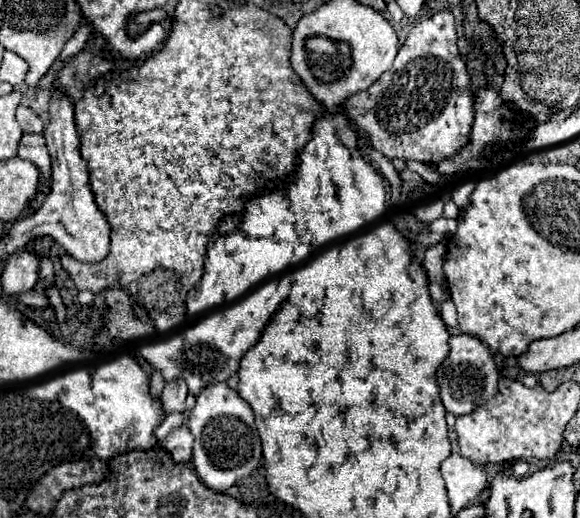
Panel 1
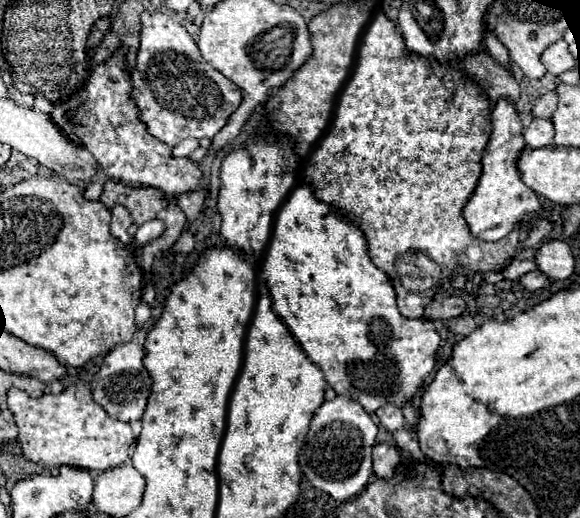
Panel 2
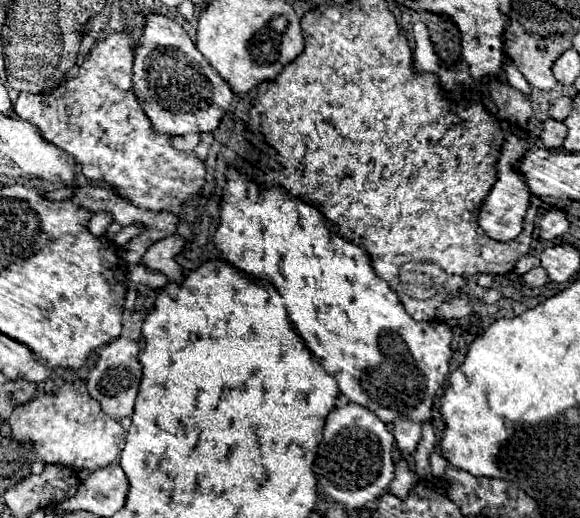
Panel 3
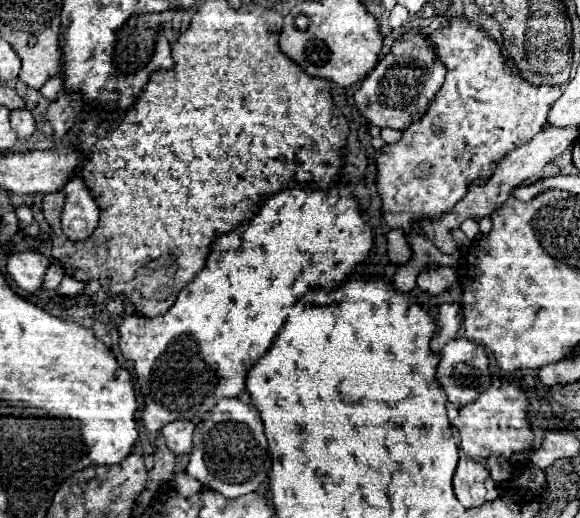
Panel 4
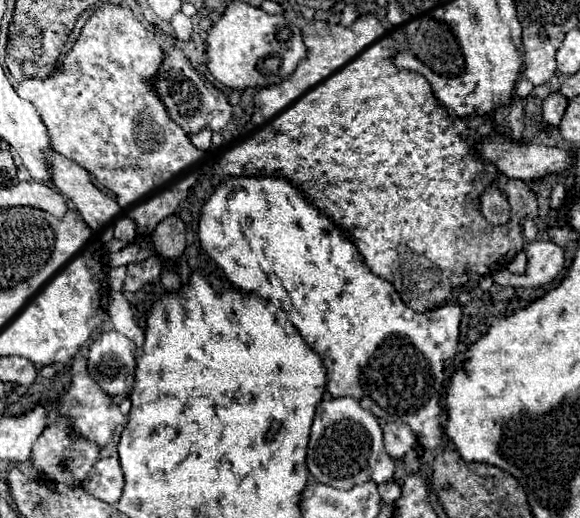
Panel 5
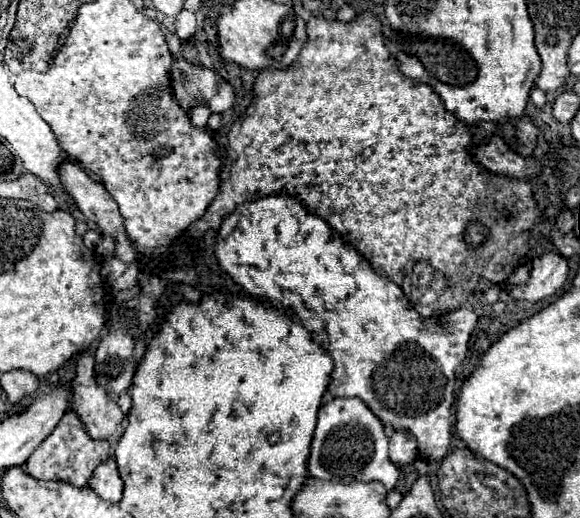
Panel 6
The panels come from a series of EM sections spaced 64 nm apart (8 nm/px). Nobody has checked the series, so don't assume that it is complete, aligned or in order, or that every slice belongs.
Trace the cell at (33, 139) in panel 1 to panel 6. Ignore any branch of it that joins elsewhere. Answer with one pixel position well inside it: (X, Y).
(567, 104)

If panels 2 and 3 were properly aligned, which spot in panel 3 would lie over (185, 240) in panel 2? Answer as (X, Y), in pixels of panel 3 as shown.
(177, 238)

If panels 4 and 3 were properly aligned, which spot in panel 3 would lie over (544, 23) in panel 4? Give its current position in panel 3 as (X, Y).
(35, 25)

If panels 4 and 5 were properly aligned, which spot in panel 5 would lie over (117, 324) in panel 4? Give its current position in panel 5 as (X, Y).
(458, 318)

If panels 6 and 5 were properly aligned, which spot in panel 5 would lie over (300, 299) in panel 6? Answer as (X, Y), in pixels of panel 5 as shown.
(289, 302)

